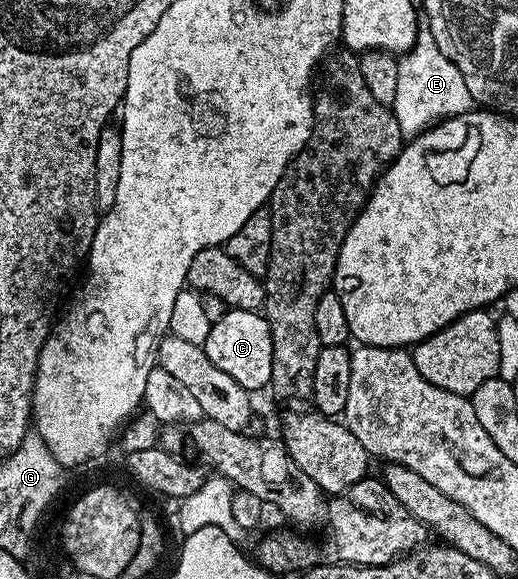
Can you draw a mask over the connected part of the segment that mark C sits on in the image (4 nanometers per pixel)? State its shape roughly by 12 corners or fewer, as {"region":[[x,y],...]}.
{"region":[[229,308],[204,345],[214,368],[257,392],[272,380],[263,313]]}

